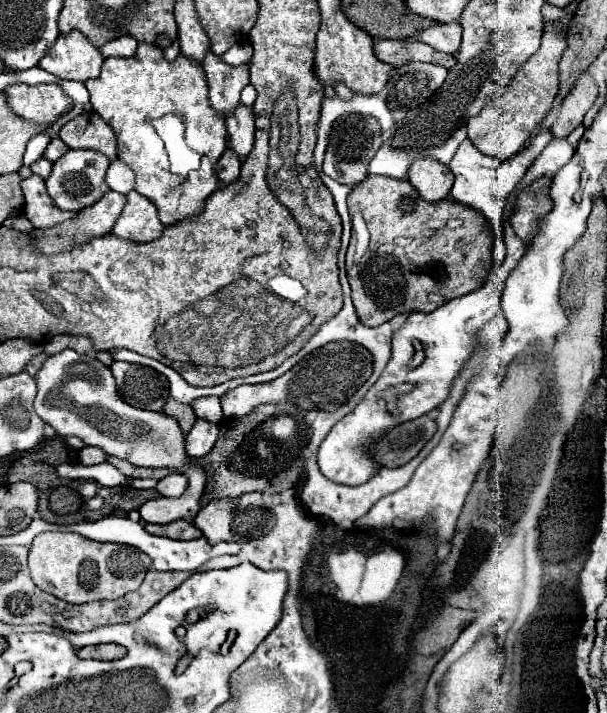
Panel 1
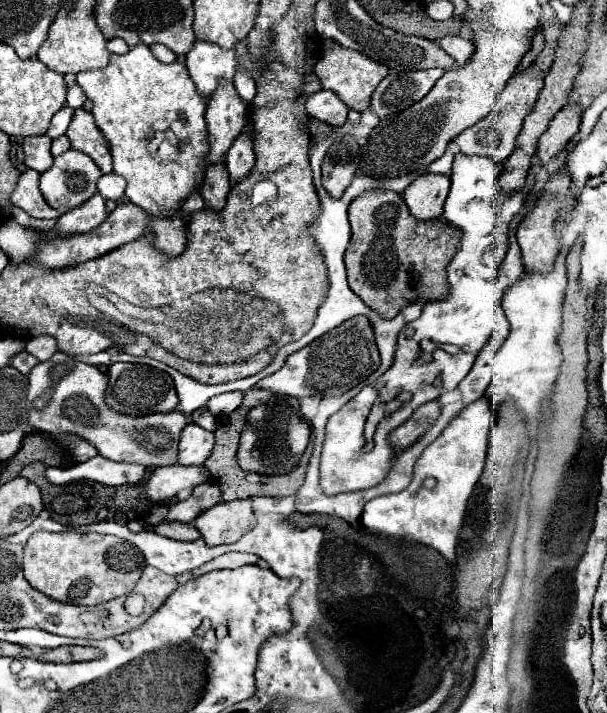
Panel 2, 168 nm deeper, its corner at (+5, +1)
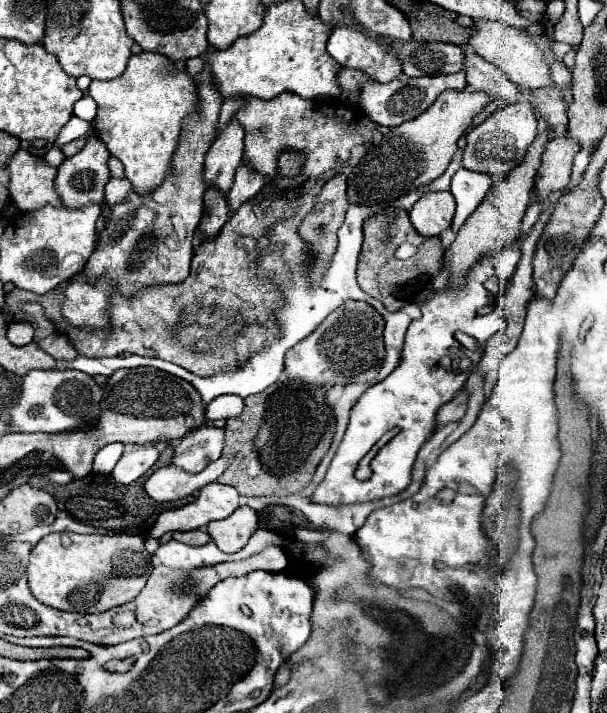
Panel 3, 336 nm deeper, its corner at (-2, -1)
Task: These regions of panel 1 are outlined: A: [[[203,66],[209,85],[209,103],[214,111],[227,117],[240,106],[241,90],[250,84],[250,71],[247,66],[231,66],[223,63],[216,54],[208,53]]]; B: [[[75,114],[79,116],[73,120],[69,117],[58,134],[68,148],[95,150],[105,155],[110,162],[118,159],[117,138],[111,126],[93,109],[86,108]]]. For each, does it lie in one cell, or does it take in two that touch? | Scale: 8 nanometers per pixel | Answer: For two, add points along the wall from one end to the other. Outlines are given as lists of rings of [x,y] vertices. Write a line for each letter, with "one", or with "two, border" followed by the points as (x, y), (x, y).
A: one
B: one

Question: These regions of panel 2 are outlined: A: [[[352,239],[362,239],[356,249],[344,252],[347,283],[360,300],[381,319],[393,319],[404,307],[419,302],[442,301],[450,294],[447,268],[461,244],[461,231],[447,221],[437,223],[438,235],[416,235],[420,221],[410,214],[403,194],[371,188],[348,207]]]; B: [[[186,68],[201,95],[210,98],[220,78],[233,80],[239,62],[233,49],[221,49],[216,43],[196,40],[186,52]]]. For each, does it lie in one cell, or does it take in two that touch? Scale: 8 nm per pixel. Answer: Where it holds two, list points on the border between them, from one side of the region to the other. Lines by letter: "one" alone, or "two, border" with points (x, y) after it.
A: one
B: one

